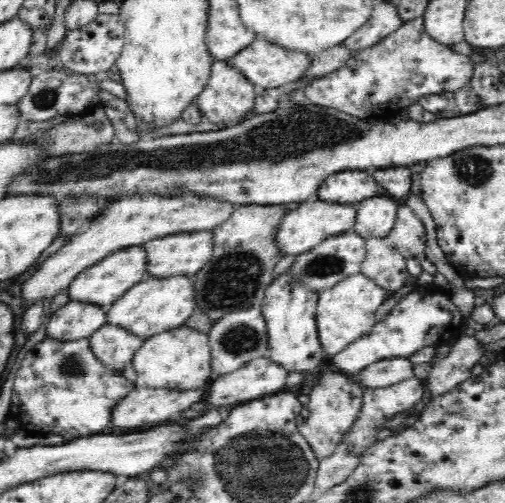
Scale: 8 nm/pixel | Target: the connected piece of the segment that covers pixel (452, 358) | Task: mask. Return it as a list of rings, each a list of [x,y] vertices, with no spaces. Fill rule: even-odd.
[[[460,334],[452,344],[448,355],[432,363],[427,379],[424,381],[427,396],[440,396],[456,388],[462,381],[471,377],[471,370],[485,354],[485,346],[475,335]]]

